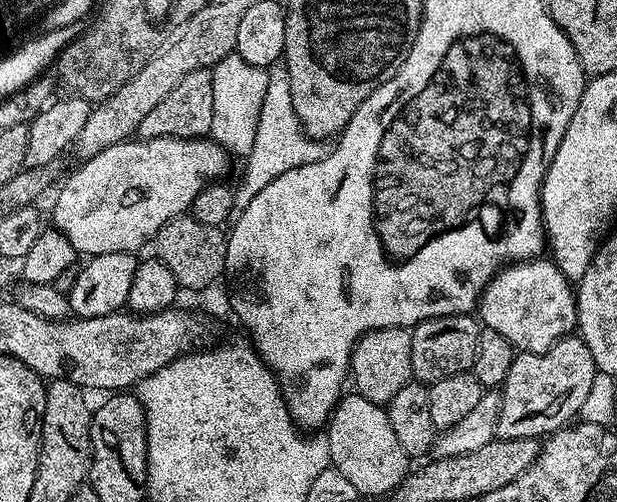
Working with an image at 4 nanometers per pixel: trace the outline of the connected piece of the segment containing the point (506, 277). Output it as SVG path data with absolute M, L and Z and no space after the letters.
M549 257L526 259L501 268L485 286L479 304L479 319L488 330L507 337L518 351L543 353L555 341L574 334L577 325L577 296L574 284Z

